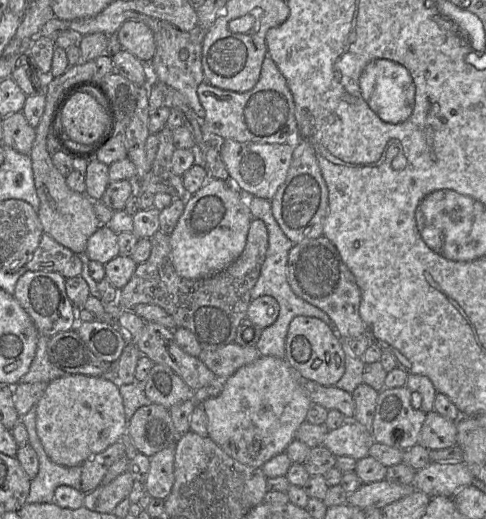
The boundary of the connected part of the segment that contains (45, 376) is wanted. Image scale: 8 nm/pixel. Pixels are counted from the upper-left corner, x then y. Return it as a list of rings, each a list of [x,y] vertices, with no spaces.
[[[39,336],[37,340],[37,346],[34,358],[31,362],[28,372],[20,378],[20,383],[35,383],[35,382],[45,382],[49,383],[50,381],[61,378],[65,375],[75,375],[67,374],[63,370],[55,367],[49,360],[47,353],[47,343],[50,336]]]

